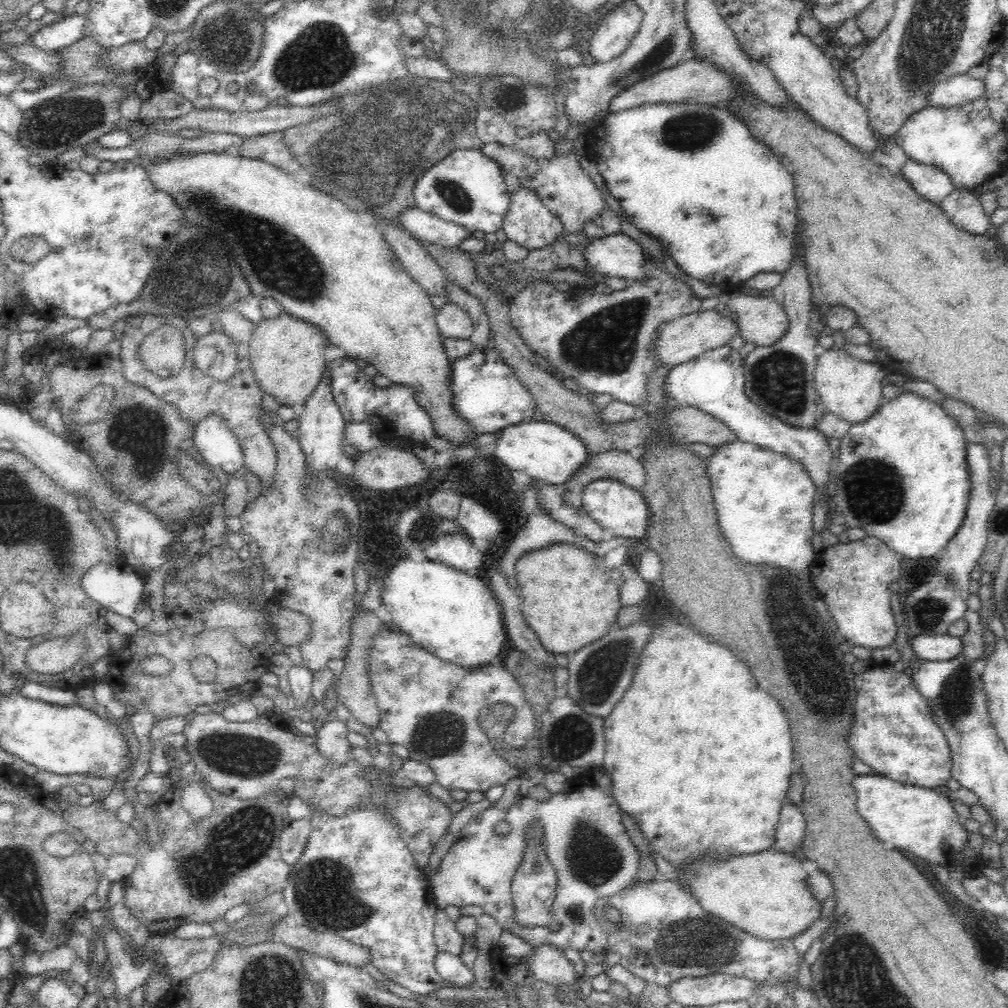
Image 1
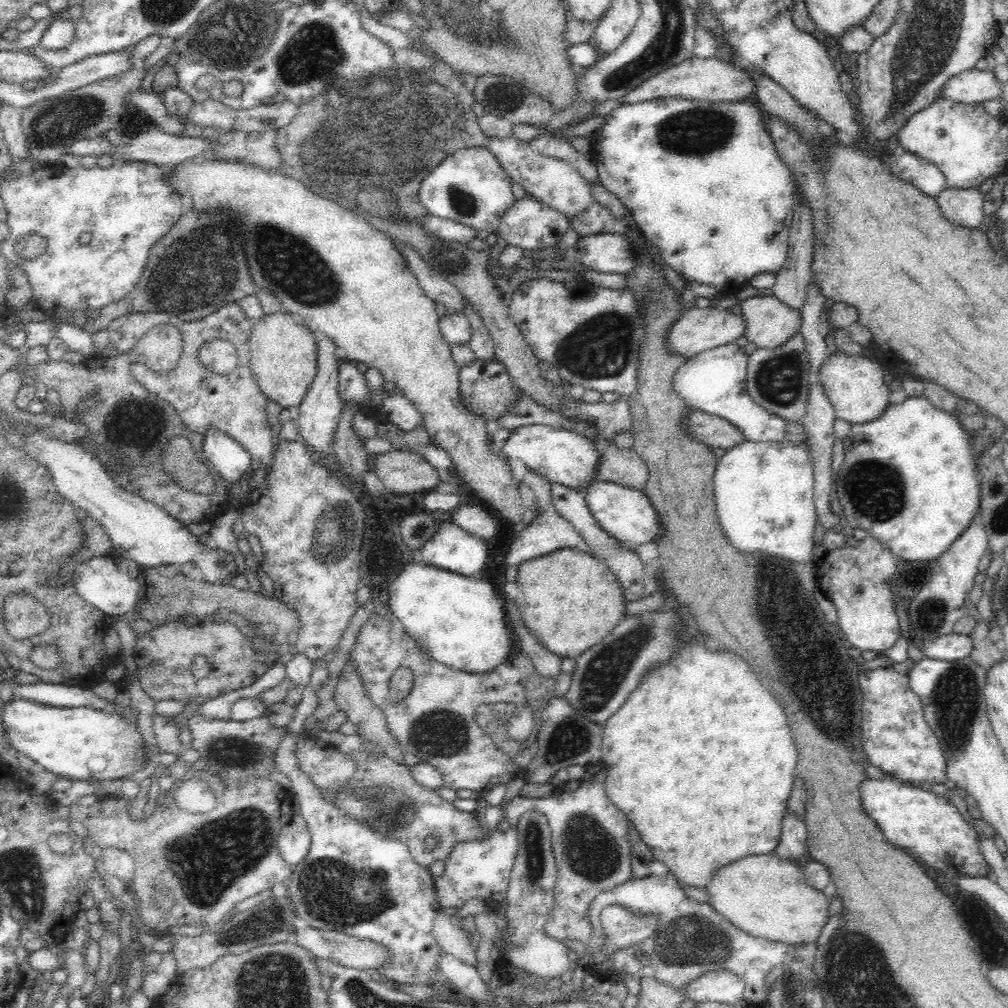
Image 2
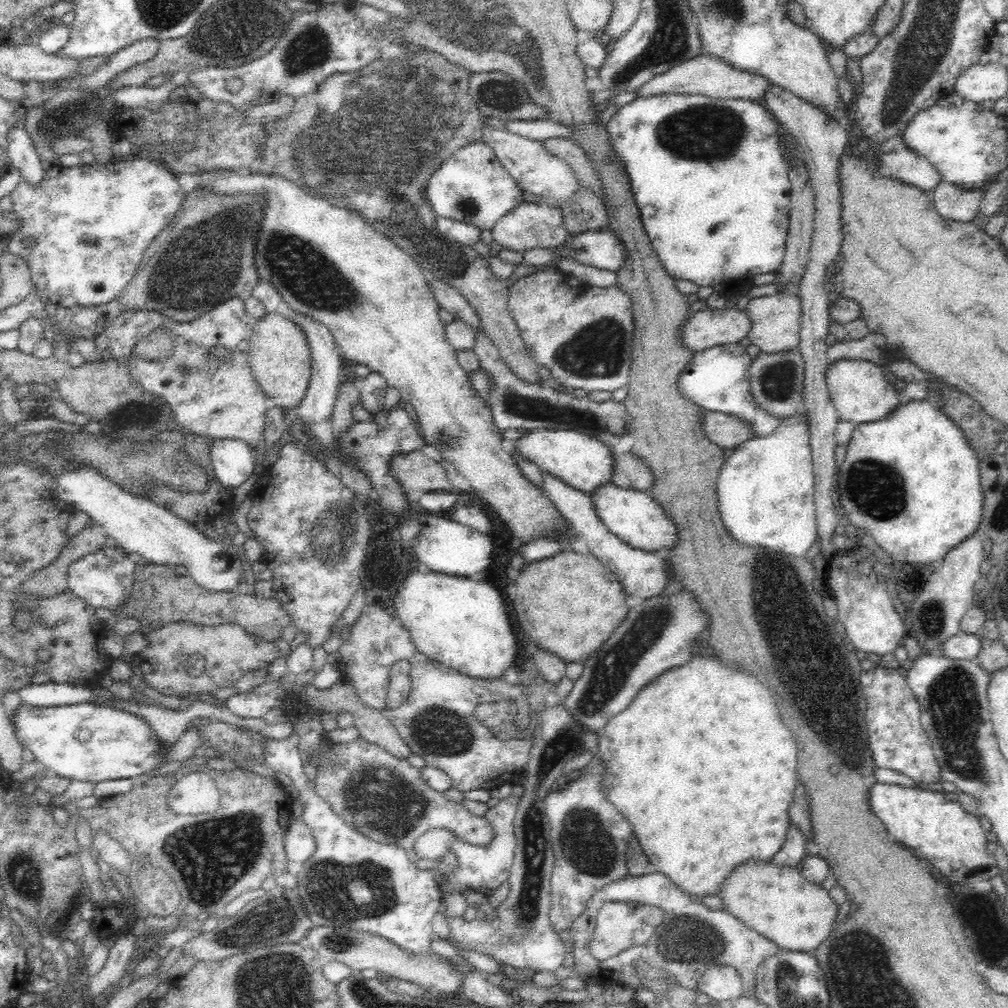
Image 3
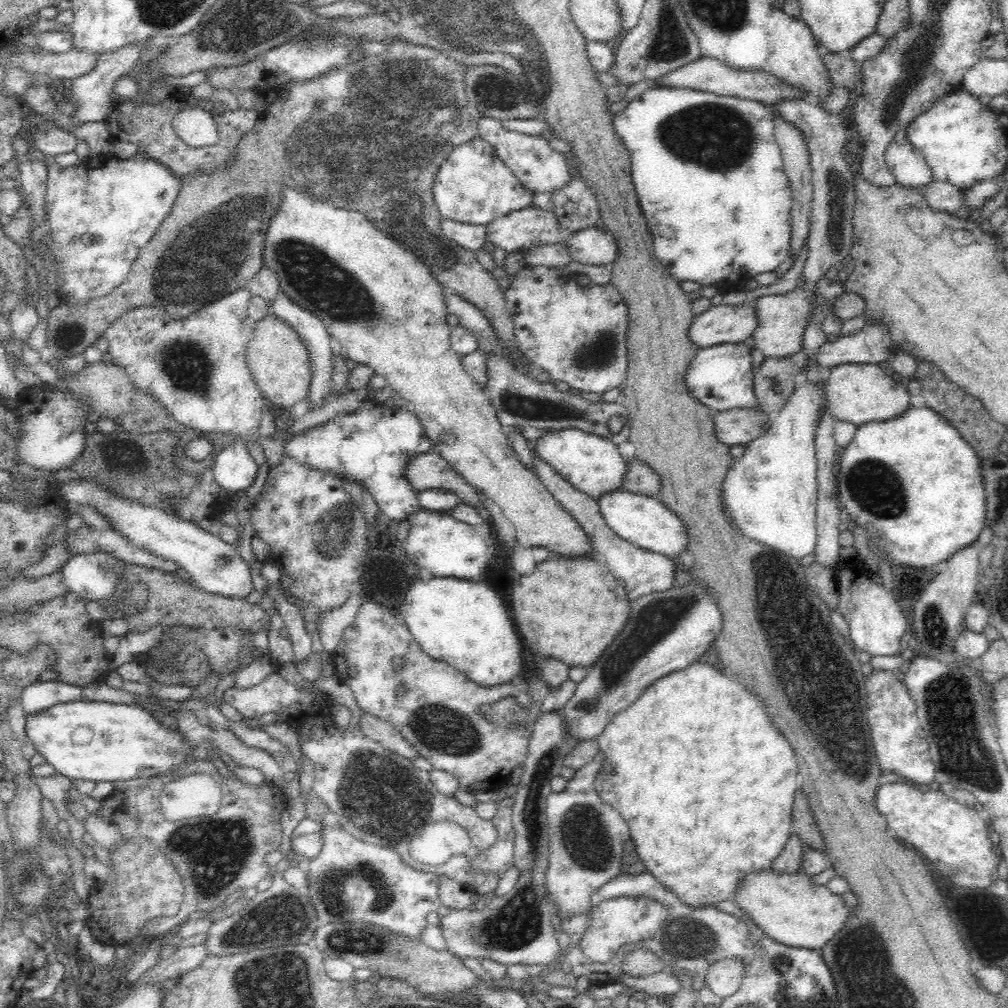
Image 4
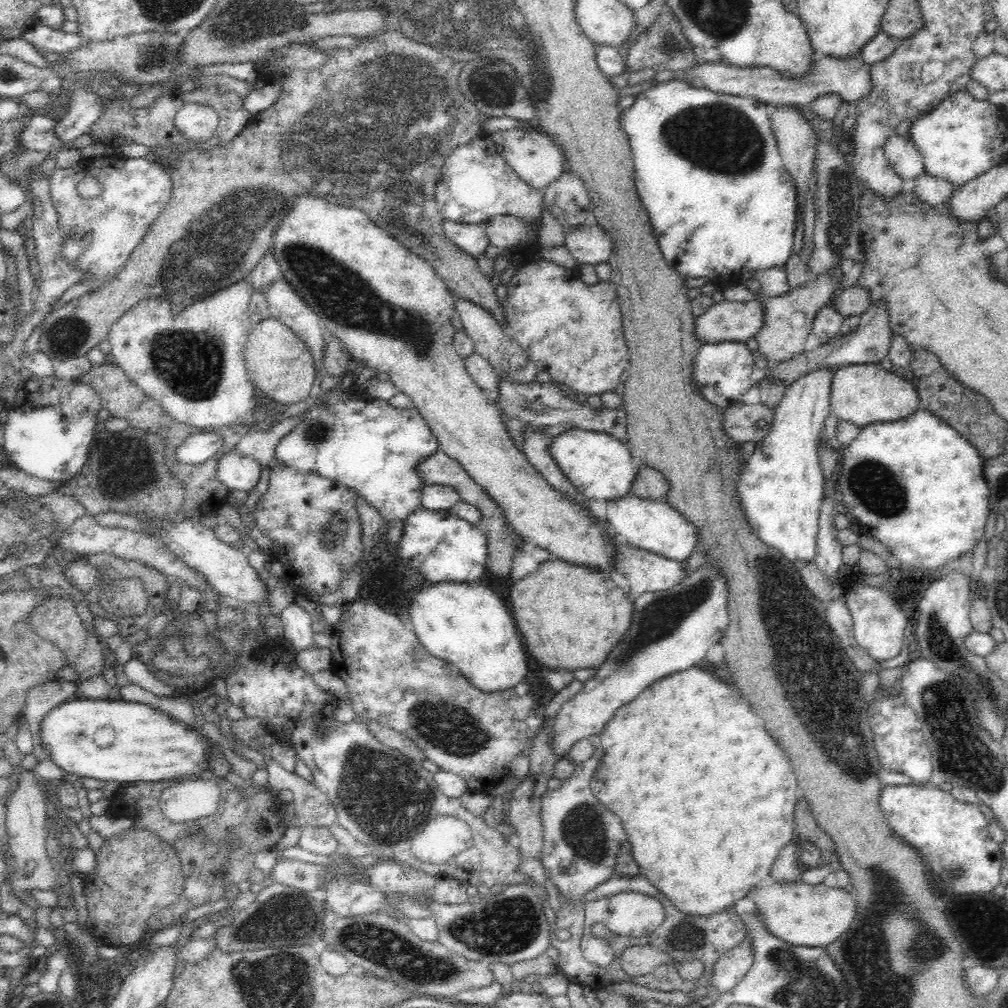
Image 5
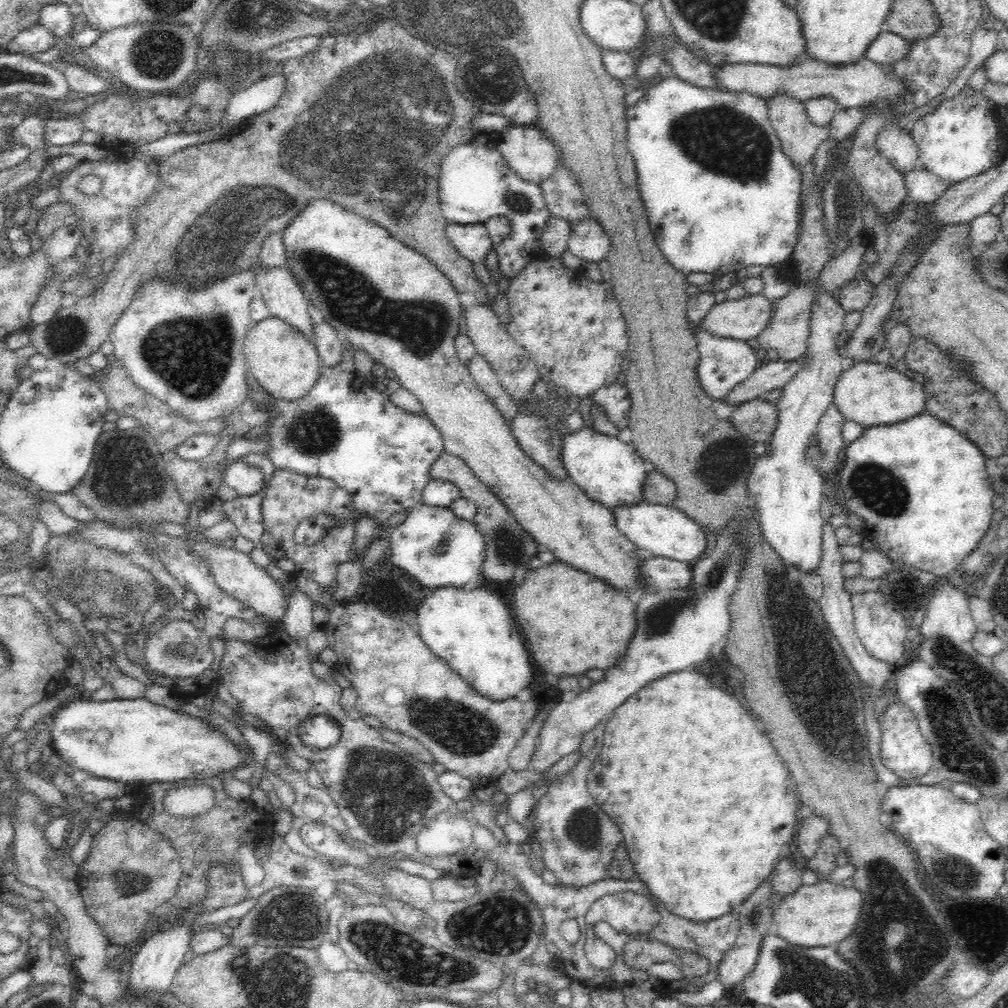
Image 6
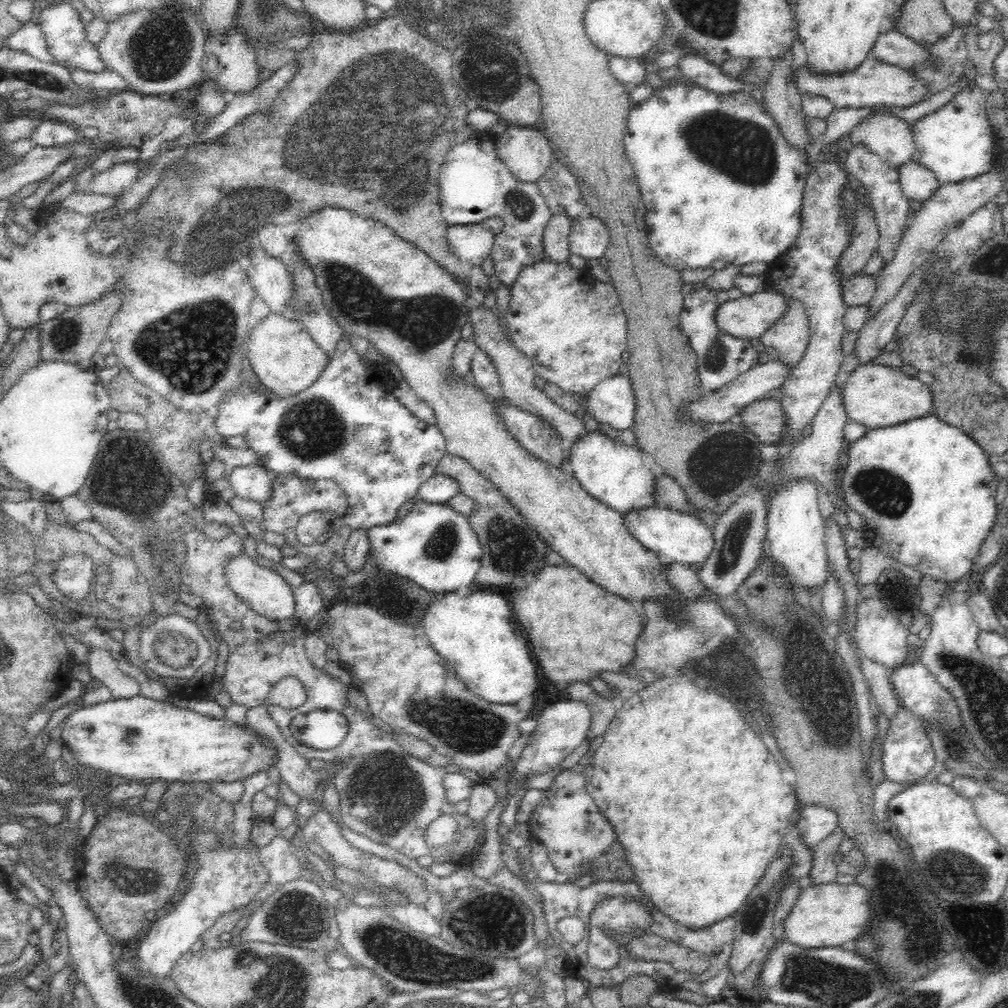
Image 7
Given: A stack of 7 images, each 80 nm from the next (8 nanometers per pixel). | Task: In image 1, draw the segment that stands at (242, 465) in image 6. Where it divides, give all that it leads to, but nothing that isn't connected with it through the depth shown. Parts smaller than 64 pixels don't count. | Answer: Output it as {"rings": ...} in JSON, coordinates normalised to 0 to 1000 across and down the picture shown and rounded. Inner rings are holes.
{"rings":[[[218,412],[200,415],[191,425],[191,442],[207,464],[218,464],[226,471],[241,462],[241,442]]]}

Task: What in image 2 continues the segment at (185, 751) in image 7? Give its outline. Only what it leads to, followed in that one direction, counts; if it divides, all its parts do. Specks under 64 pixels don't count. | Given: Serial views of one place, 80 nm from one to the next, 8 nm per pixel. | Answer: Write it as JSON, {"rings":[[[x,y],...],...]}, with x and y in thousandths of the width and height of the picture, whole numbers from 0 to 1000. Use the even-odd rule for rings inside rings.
{"rings":[[[14,691],[2,700],[2,721],[16,745],[65,773],[111,776],[143,760],[141,731],[133,714],[106,703],[60,702]]]}

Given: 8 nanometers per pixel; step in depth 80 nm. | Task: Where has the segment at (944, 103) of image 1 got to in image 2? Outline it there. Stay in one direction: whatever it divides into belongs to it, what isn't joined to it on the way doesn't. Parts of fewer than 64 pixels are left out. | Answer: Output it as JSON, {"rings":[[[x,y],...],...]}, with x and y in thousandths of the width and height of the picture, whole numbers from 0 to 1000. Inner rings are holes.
{"rings":[[[968,68],[953,71],[938,80],[931,98],[948,102],[975,102],[984,97],[992,97],[995,83],[992,83],[985,70]]]}

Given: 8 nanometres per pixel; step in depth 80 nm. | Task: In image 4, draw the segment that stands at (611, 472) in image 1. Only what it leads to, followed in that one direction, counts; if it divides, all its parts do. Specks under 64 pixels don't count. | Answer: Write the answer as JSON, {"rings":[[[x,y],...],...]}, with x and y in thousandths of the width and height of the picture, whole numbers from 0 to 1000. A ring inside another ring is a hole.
{"rings":[[[629,452],[619,454],[619,457],[621,457],[621,470],[614,485],[651,494],[656,484],[653,470]]]}

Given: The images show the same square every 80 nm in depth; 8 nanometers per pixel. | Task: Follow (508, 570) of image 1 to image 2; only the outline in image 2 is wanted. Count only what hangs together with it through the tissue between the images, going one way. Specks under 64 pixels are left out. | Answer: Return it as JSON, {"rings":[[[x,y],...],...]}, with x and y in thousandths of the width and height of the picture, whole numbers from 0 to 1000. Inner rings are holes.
{"rings":[[[526,466],[522,468],[517,478],[524,480],[532,492],[532,508],[530,514],[522,522],[520,521],[516,524],[516,529],[507,539],[508,542],[504,546],[504,552],[500,554],[500,560],[504,563],[512,562],[512,560],[516,560],[520,556],[526,556],[526,554],[532,554],[532,552],[540,552],[540,550],[546,550],[546,548],[560,543],[570,544],[575,548],[586,550],[585,541],[575,532],[575,529],[565,520],[565,517],[558,513],[555,507],[551,505],[551,502],[548,501],[546,478]]]}

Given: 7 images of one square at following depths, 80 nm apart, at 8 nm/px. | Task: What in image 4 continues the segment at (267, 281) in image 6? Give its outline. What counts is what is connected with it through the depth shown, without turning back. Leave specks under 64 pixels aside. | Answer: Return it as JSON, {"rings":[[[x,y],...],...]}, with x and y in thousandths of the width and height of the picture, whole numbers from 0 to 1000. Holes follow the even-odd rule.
{"rings":[[[278,289],[269,302],[271,312],[277,313],[280,317],[283,317],[302,338],[304,346],[306,347],[309,358],[309,381],[308,386],[303,396],[305,398],[304,404],[307,408],[315,406],[323,399],[329,396],[330,383],[329,373],[331,373],[331,351],[327,343],[328,333],[321,323],[321,320],[308,309],[302,308],[292,301],[288,295],[282,293]]]}

